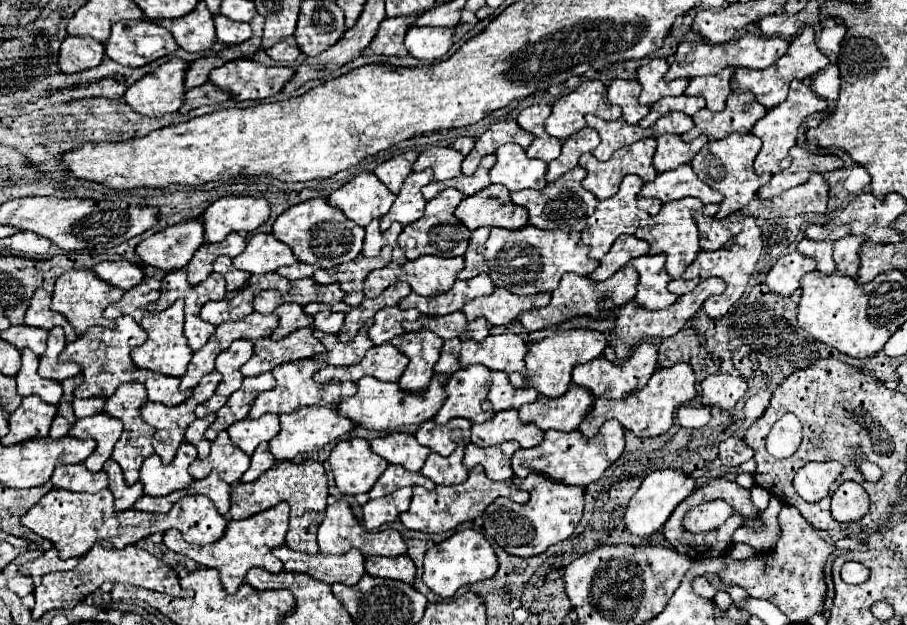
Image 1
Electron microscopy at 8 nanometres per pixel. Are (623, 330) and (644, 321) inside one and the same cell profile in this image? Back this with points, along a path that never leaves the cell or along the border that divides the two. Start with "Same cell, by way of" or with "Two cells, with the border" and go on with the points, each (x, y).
Same cell, by way of (628, 336)

